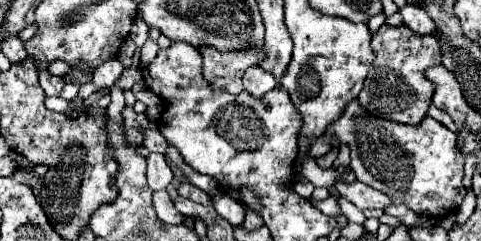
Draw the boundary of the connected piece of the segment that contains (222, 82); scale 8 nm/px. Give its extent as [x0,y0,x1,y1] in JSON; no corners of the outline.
[199,49,263,93]

